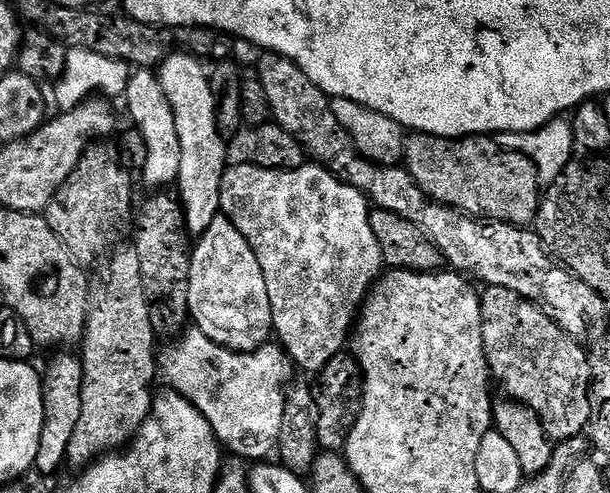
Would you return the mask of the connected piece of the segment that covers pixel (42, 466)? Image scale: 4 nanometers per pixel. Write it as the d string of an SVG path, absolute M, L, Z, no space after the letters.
M58 350L46 364L46 372L42 376L42 393L44 394L44 430L40 430L40 450L36 454L34 468L43 476L53 477L53 472L61 464L67 463L68 442L72 442L72 434L76 434L76 426L80 423L82 409L82 379L84 370L82 361L70 350Z

